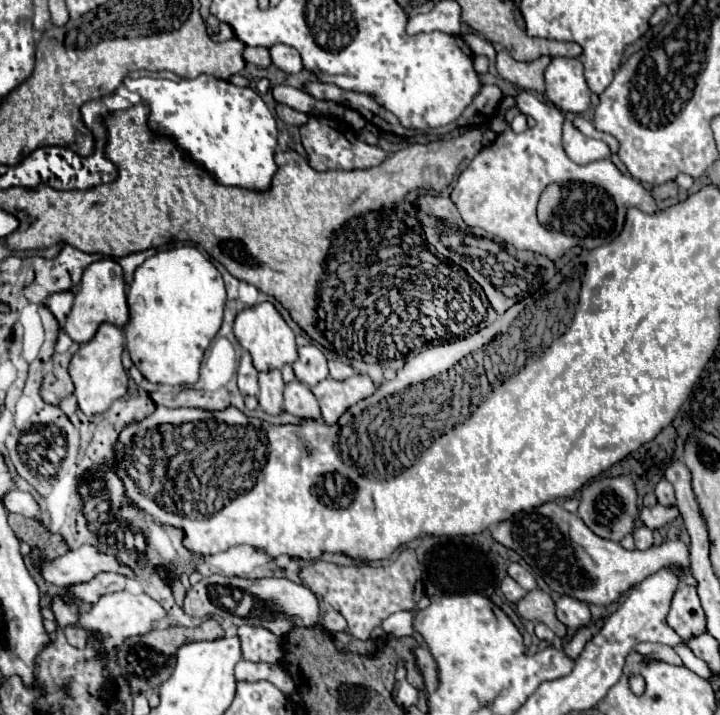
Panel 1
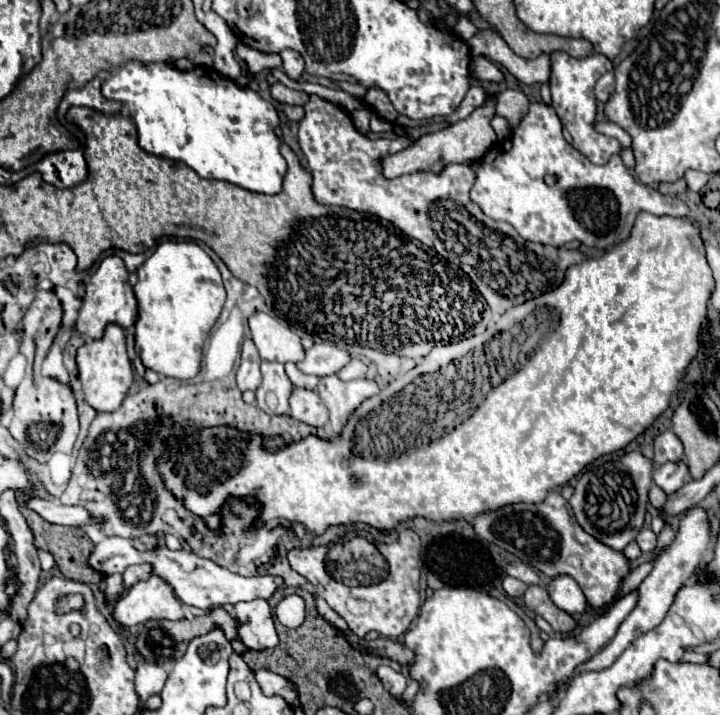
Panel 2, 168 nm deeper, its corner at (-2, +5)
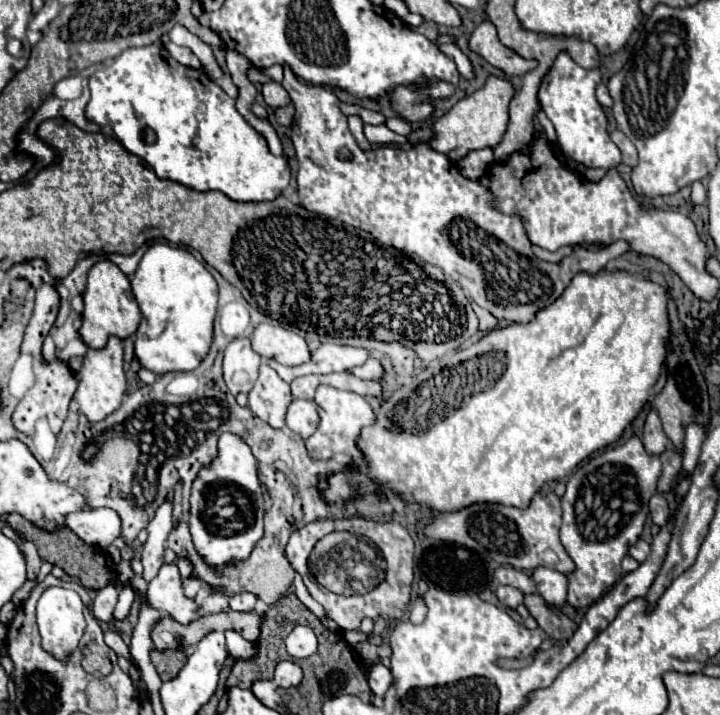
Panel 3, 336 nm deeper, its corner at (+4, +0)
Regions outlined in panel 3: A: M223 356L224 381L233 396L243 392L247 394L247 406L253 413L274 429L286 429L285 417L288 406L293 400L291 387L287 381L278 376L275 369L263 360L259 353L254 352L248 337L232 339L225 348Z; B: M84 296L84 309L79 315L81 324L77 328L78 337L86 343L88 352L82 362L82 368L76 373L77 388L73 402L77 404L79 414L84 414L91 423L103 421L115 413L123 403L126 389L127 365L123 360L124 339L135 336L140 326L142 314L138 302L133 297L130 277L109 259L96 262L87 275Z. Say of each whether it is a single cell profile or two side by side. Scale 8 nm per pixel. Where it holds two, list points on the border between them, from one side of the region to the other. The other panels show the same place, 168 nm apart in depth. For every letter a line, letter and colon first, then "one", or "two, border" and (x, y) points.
A: two, border (263, 360), (259, 364), (257, 377), (247, 394)
B: two, border (121, 340), (117, 336), (111, 335), (102, 348), (89, 348)

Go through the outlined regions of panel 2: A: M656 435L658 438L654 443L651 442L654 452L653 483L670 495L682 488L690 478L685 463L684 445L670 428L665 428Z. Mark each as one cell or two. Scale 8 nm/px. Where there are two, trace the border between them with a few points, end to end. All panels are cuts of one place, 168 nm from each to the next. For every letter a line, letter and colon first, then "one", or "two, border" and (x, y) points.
A: two, border (684, 461), (667, 461), (654, 465)

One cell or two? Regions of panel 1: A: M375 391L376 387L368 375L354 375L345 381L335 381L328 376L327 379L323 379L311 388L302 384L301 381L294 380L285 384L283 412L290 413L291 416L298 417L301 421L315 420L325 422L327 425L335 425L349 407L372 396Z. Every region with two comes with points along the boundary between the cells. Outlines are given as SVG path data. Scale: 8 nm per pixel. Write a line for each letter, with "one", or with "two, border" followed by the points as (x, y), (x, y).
A: two, border (311, 388), (310, 390), (318, 403), (323, 421)

